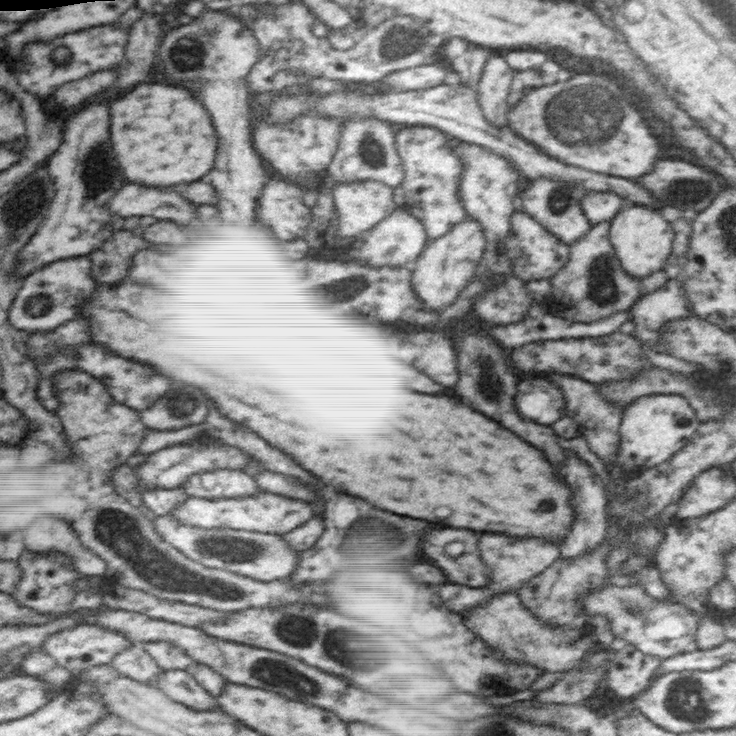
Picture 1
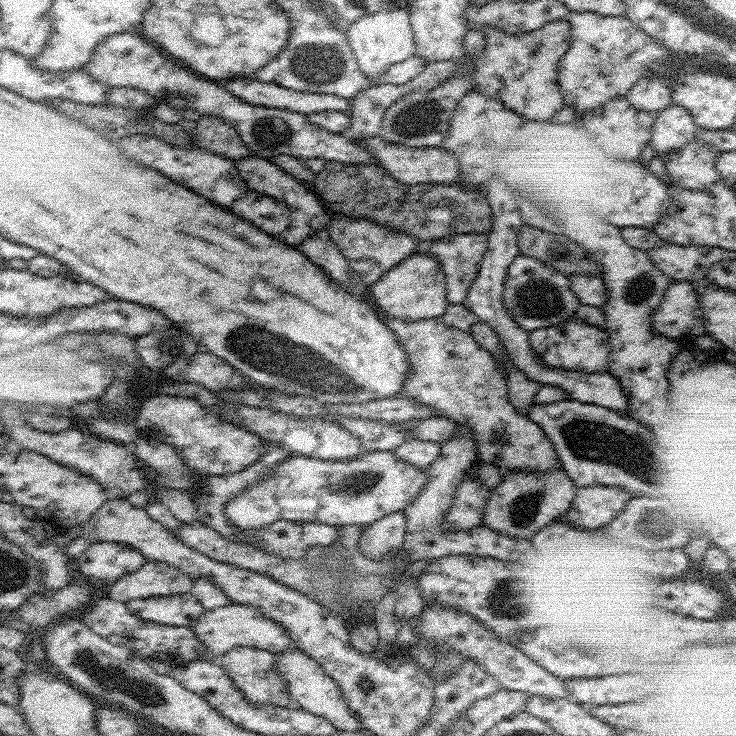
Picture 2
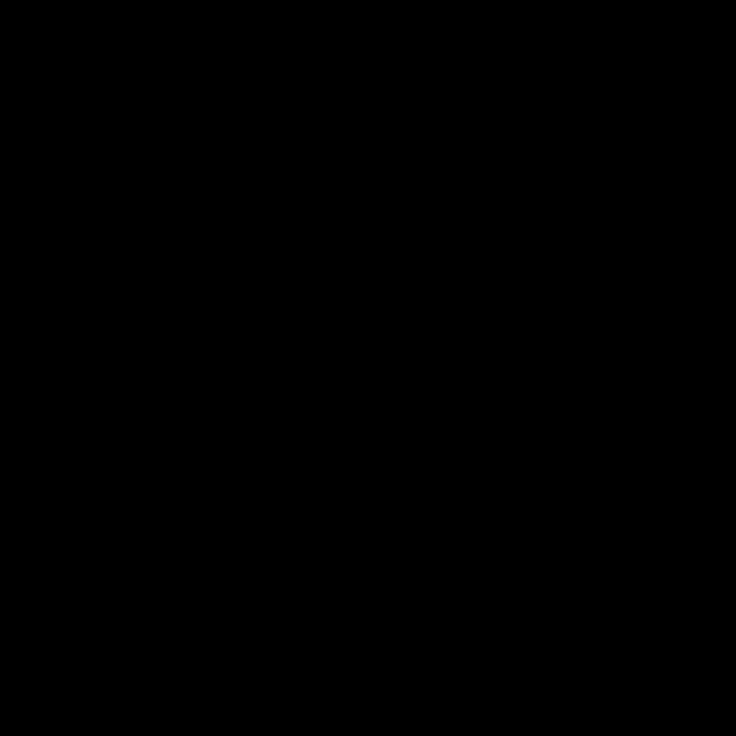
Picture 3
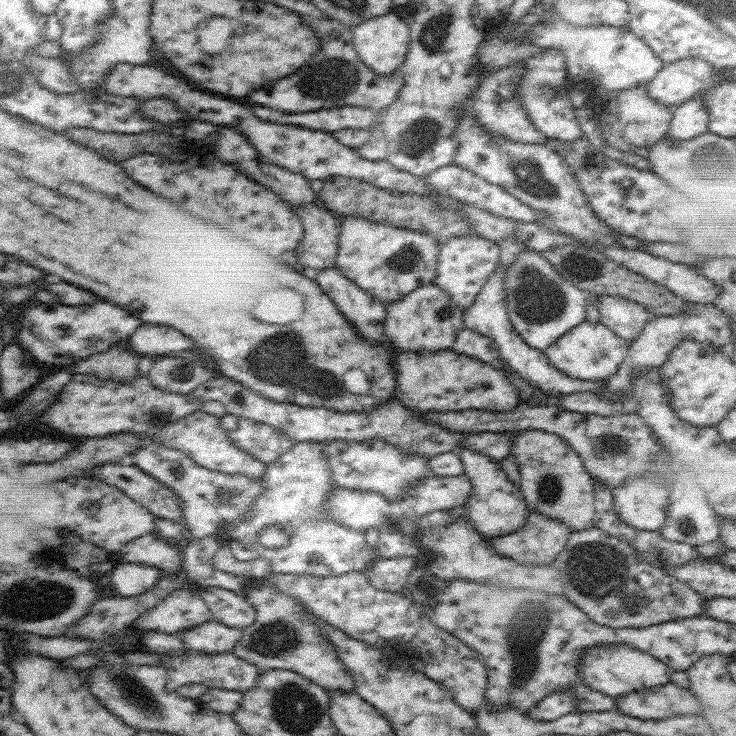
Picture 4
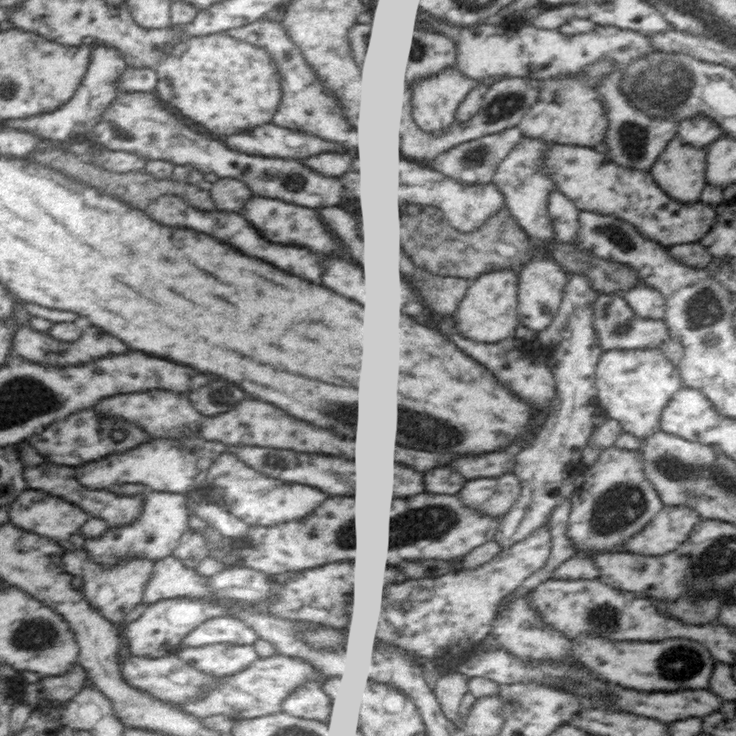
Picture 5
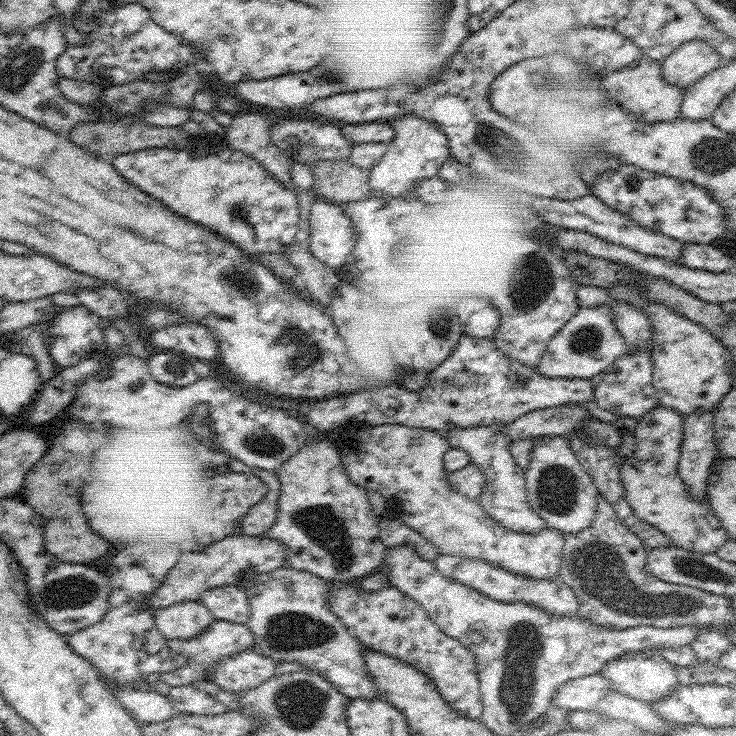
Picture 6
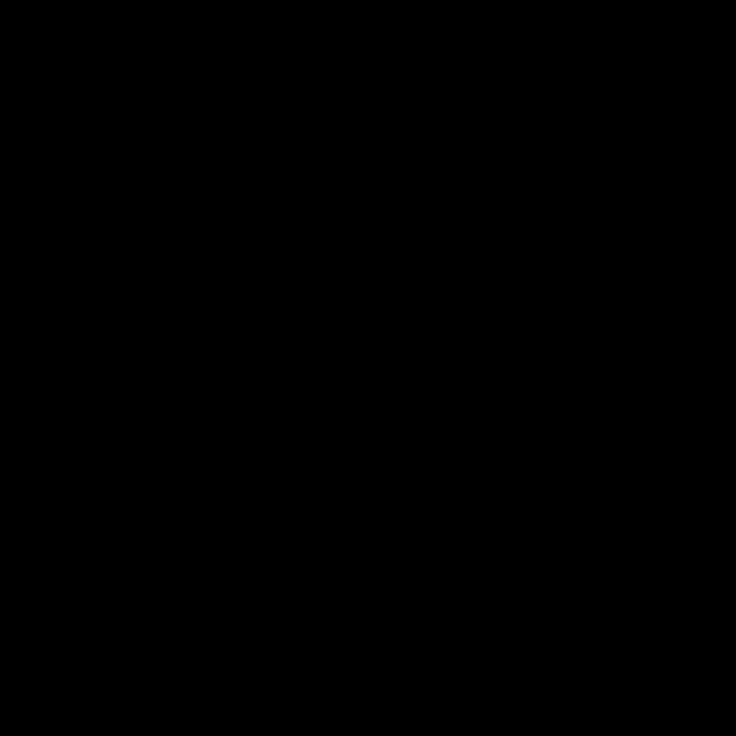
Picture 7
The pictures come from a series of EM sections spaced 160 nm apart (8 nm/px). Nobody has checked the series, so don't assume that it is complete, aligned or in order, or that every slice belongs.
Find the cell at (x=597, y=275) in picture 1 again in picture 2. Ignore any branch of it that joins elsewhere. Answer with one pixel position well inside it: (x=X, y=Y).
(x=621, y=133)

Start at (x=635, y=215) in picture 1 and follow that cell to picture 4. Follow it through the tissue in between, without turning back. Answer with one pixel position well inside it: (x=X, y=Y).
(x=689, y=121)

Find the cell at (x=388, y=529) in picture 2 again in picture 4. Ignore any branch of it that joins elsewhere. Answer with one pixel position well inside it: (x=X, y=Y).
(x=387, y=574)

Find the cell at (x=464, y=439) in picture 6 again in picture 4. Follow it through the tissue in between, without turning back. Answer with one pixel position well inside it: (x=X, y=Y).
(x=497, y=508)

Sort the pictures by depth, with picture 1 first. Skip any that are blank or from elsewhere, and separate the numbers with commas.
1, 5, 2, 4, 6

